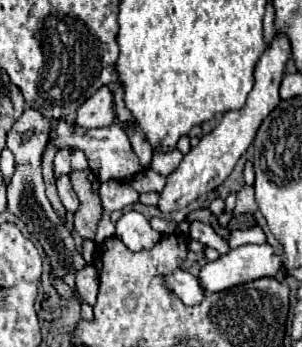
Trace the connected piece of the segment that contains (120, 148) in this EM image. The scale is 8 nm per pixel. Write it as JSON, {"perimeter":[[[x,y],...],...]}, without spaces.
{"perimeter":[[[52,121],[50,127],[50,135],[48,141],[54,143],[56,149],[82,149],[90,161],[90,171],[100,179],[100,181],[132,181],[134,175],[138,175],[140,171],[144,171],[144,167],[140,165],[128,135],[124,133],[124,129],[120,125],[108,125],[108,127],[98,127],[98,129],[84,129],[78,127],[76,123],[68,123],[68,121]]]}

